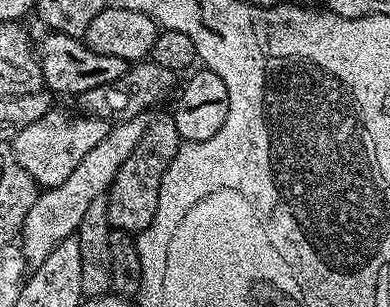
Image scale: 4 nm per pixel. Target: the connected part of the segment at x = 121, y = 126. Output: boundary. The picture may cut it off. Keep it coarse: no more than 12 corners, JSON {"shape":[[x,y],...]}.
{"shape":[[149,119],[115,123],[61,185],[40,190],[21,232],[41,265],[111,190]]}

